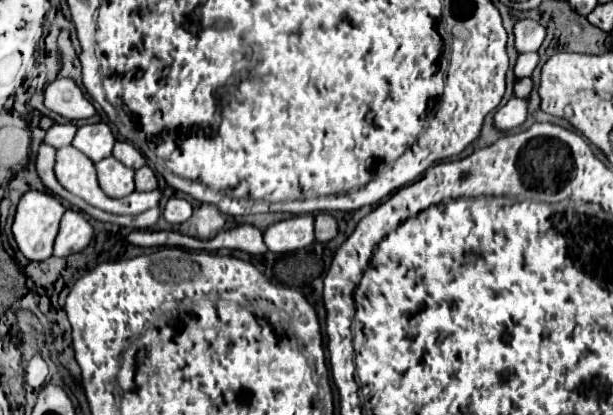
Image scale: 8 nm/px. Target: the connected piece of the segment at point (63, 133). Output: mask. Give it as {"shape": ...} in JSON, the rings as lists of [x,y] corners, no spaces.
{"shape":[[[53,124],[47,134],[45,134],[45,144],[53,146],[53,148],[63,148],[63,146],[69,146],[73,136],[75,136],[77,128],[73,124]]]}

